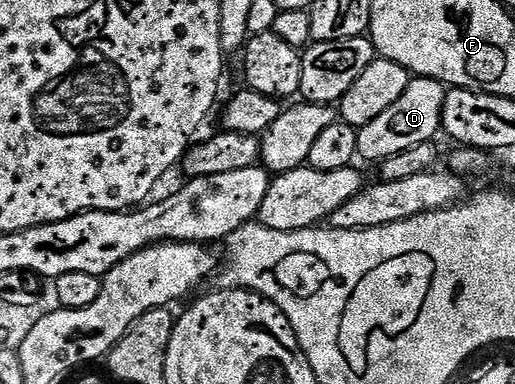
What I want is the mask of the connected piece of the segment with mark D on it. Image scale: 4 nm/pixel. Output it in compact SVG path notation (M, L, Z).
M430 76L412 79L405 94L401 94L401 98L397 98L397 102L393 102L393 106L389 106L385 114L377 114L373 122L358 129L359 156L382 162L393 154L401 154L405 150L413 150L413 146L421 146L421 142L435 140L441 132L446 97L447 88L440 80L432 80Z

